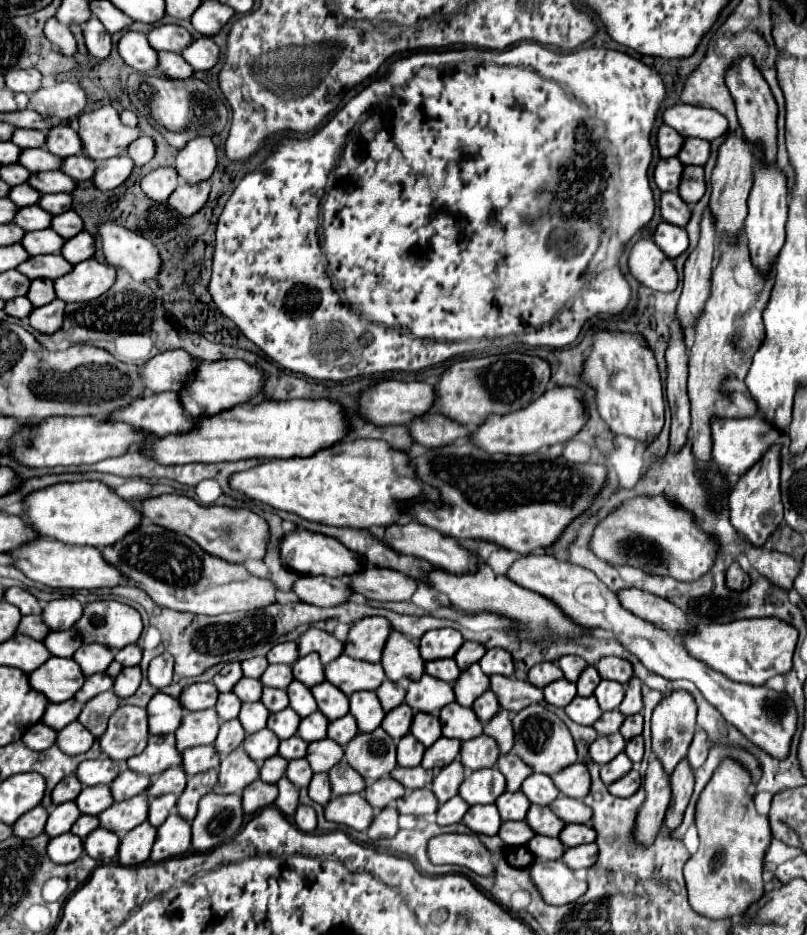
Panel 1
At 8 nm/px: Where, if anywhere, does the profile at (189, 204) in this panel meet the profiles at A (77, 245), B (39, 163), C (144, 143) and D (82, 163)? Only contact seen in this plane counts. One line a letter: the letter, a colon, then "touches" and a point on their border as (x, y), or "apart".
A: apart
B: apart
C: apart
D: apart

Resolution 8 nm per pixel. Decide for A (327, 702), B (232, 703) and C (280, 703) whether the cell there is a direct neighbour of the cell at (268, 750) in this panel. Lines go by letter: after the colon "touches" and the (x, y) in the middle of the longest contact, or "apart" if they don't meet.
A: apart
B: apart
C: apart

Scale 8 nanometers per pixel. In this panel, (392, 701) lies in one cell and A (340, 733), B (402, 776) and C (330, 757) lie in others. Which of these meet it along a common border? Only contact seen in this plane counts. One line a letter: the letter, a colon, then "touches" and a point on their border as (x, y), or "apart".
A: apart
B: apart
C: apart

